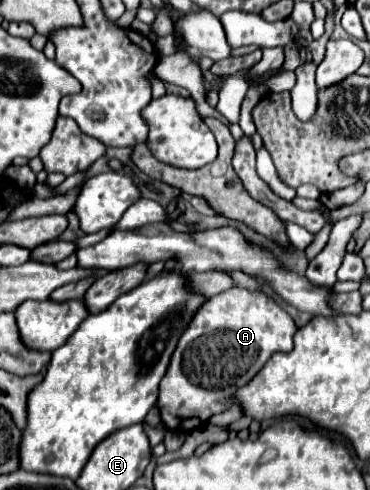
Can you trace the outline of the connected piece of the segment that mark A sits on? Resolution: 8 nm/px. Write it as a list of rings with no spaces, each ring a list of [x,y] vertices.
[[[231,287],[209,297],[181,333],[169,369],[159,385],[157,407],[161,409],[165,427],[191,431],[205,425],[211,415],[231,407],[233,401],[229,401],[229,397],[233,397],[237,387],[259,373],[271,353],[293,349],[295,331],[297,327],[291,315],[265,293]]]

